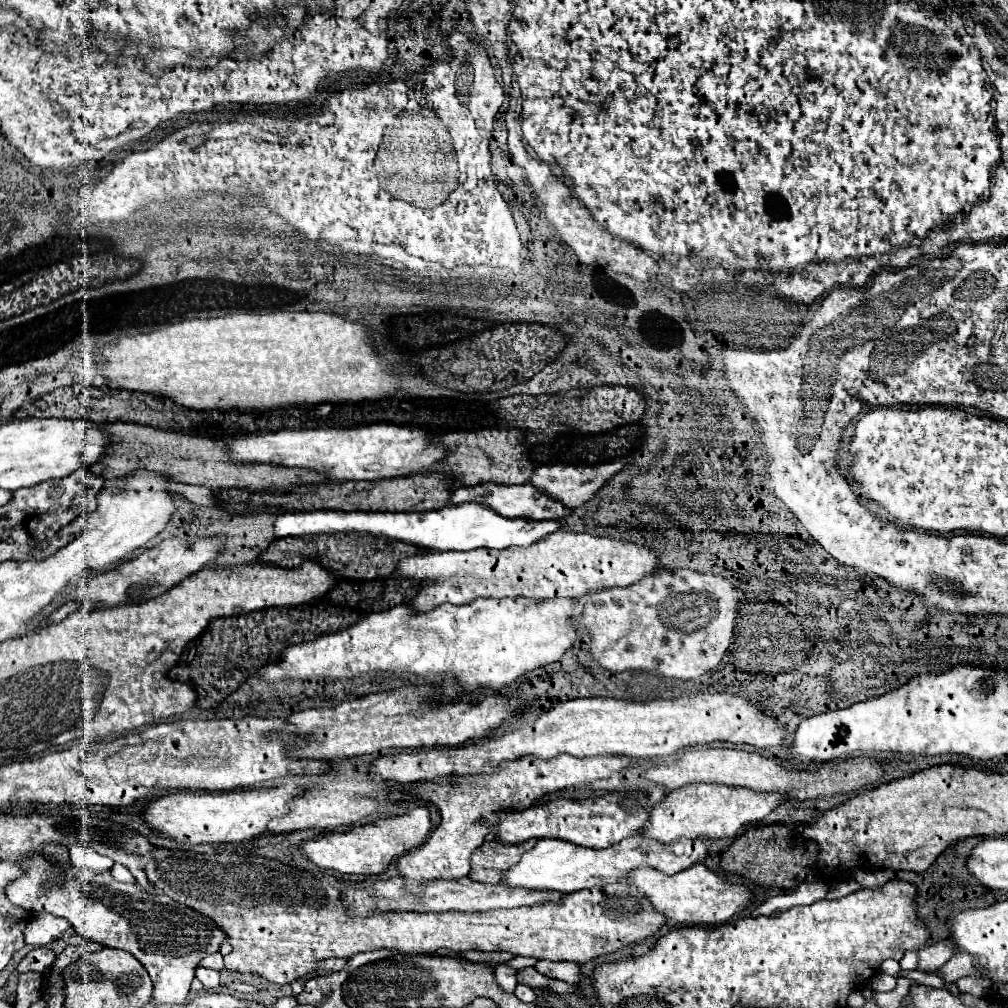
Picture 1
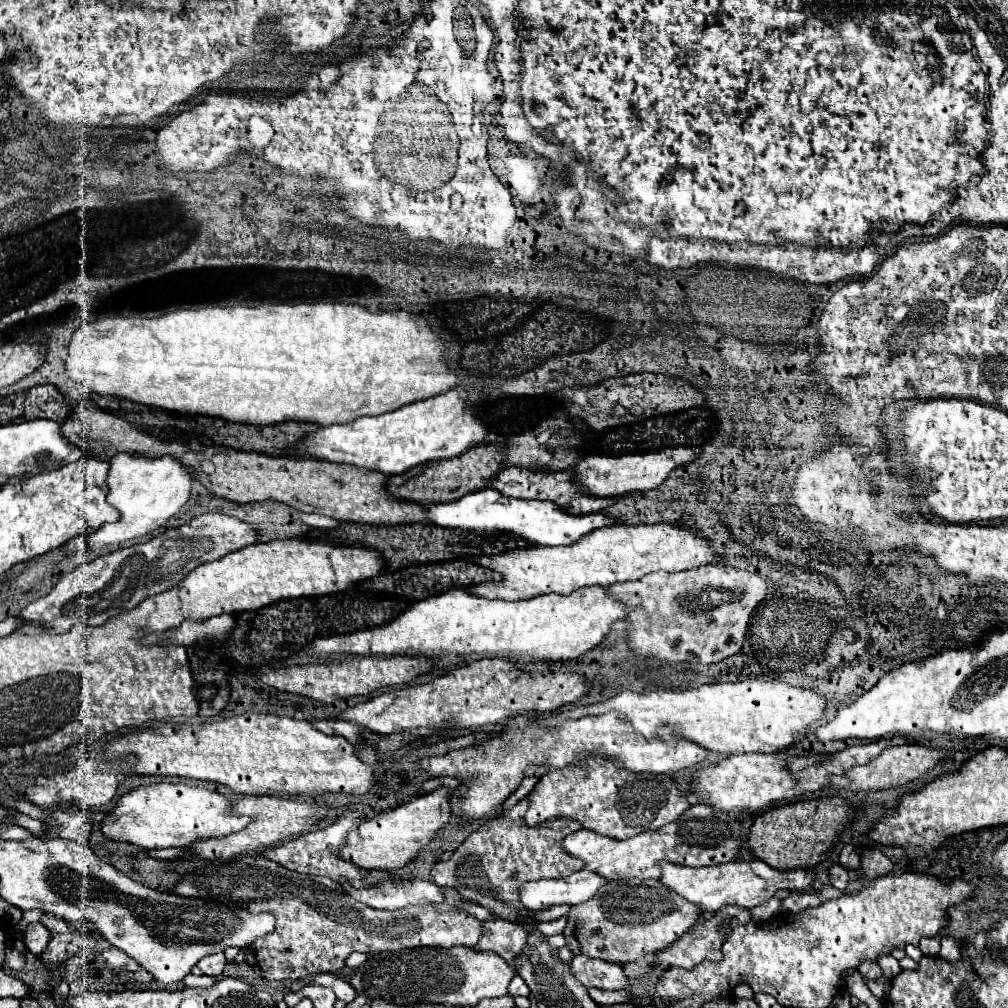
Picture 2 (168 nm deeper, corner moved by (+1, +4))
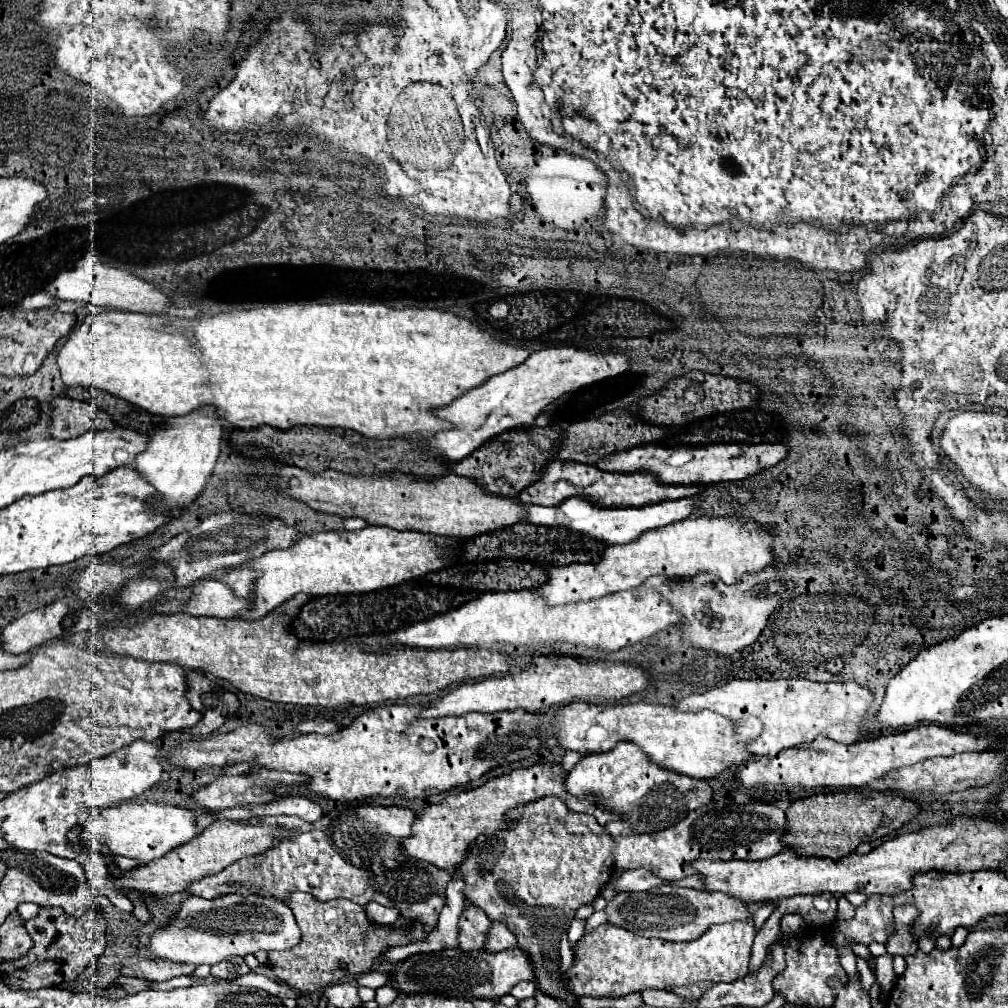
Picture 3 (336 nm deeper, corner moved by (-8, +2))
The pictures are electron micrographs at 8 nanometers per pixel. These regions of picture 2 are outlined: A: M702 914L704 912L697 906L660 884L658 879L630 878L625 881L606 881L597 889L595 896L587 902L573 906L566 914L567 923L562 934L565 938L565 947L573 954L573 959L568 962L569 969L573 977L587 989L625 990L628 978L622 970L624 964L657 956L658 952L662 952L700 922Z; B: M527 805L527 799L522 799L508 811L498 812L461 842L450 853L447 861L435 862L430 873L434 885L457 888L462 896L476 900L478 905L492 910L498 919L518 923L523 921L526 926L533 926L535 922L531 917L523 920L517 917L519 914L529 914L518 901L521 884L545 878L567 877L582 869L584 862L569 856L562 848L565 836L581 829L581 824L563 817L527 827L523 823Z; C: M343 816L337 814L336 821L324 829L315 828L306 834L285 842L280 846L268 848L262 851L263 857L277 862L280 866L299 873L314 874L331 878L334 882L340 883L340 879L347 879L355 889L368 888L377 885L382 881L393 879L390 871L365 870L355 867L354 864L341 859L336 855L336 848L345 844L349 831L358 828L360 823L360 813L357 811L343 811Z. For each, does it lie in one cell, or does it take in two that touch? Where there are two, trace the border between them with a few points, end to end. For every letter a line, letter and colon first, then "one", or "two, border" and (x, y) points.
A: two, border (573, 955), (582, 953), (588, 957), (596, 957), (618, 964), (621, 967)
B: one
C: one

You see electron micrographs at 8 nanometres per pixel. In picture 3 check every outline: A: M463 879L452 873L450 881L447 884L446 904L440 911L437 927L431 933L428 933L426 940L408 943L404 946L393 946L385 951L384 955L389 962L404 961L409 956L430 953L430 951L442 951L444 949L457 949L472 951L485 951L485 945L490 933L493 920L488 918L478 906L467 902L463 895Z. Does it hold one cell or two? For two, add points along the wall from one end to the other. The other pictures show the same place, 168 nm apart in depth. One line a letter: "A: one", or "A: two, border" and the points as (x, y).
A: two, border (465, 900), (457, 922), (459, 946)

